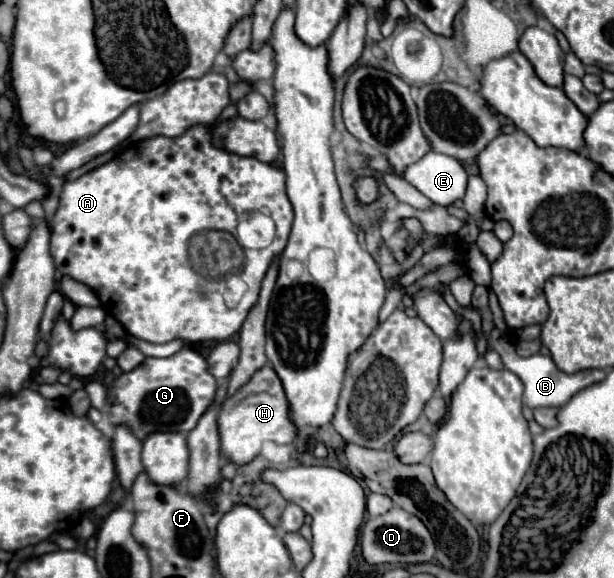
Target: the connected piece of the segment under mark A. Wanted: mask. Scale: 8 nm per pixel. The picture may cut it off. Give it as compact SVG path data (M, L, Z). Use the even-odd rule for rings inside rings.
M200 123L200 125L192 125L188 127L182 135L178 137L150 137L150 139L144 139L144 141L138 141L134 145L130 145L124 153L120 153L118 157L114 157L112 161L88 171L86 175L74 179L74 181L68 181L64 183L64 189L62 189L62 195L60 195L60 205L58 205L58 211L54 215L54 233L52 233L52 241L50 241L50 249L52 249L52 257L54 257L54 263L56 267L74 277L76 281L88 285L96 297L100 299L100 305L102 309L112 315L124 329L126 333L130 333L132 337L138 337L142 341L148 341L148 343L168 343L168 341L174 341L174 339L182 339L186 345L190 347L196 347L196 349L210 349L214 347L216 343L222 343L226 339L230 339L232 335L236 335L250 309L256 305L258 301L258 293L260 293L260 285L262 285L262 279L268 271L268 267L272 265L274 259L278 259L288 243L288 237L290 237L290 227L292 227L292 217L294 217L294 209L292 209L292 203L286 195L286 187L284 187L284 181L286 181L286 175L282 169L278 167L272 167L268 163L262 163L254 157L236 157L236 153L224 153L224 149L220 149L218 145L212 145L212 133L208 133L208 129L212 129L214 123ZM246 213L262 213L262 215L268 215L274 219L276 223L276 235L272 239L272 243L264 249L246 249L246 263L244 263L244 269L242 269L242 279L248 283L248 291L244 293L244 297L240 299L240 305L234 307L234 309L228 309L224 305L224 299L222 299L222 289L224 289L224 281L222 279L206 279L202 277L200 273L196 273L188 261L188 241L192 237L192 227L212 227L212 229L222 229L222 231L230 231L234 233L236 231L236 225L240 223L240 219L246 215Z

